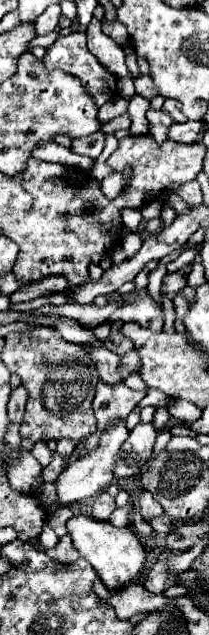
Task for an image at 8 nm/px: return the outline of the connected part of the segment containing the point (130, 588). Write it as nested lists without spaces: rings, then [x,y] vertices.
[[[97,579],[93,589],[101,599],[105,599],[109,605],[113,605],[119,619],[131,619],[133,615],[143,613],[143,611],[179,611],[173,599],[169,599],[165,595],[153,595],[135,583],[125,585],[121,591],[111,593]]]

